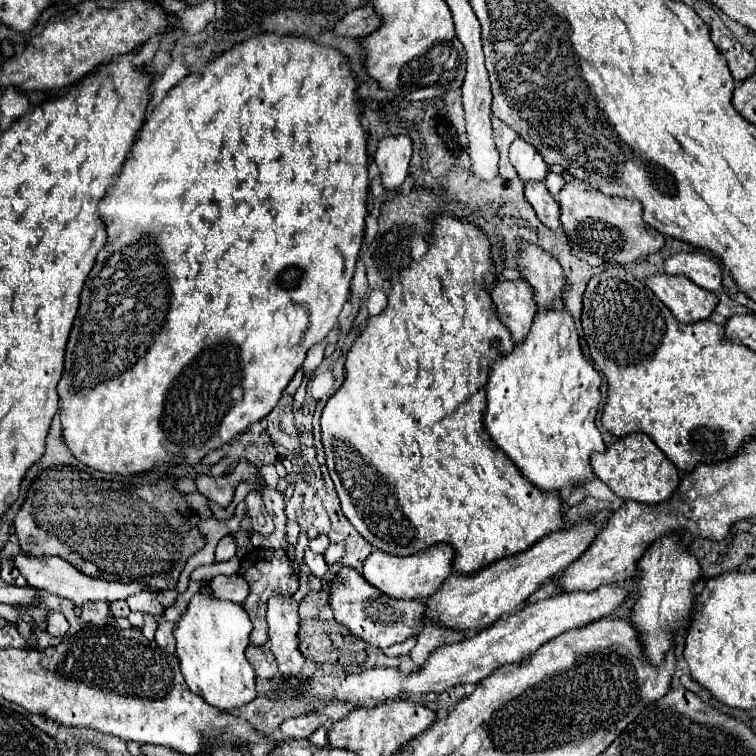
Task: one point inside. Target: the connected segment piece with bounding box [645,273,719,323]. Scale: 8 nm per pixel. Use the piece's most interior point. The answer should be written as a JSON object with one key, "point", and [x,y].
{"point":[688,303]}

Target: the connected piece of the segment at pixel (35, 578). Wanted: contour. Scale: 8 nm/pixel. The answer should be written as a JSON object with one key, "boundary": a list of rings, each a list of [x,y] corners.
{"boundary":[[[19,553],[15,559],[15,567],[21,571],[21,575],[27,579],[27,583],[35,589],[45,589],[49,593],[55,593],[59,597],[65,597],[77,605],[87,603],[87,601],[125,601],[131,595],[137,595],[141,591],[145,591],[147,587],[141,583],[111,583],[105,579],[97,579],[97,577],[89,577],[83,575],[81,571],[73,569],[65,559],[61,557],[31,557],[31,555],[23,555]]]}

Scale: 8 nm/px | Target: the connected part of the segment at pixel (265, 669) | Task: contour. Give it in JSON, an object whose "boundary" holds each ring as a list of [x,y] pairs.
{"boundary":[[[249,645],[245,655],[247,655],[247,661],[253,665],[257,677],[273,679],[277,675],[277,663],[275,663],[273,653],[269,651],[269,645],[263,645],[263,647]]]}

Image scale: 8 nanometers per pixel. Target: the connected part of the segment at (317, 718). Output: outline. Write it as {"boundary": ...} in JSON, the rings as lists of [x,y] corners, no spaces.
{"boundary":[[[307,713],[295,719],[287,719],[279,725],[279,731],[283,735],[283,739],[305,739],[309,737],[319,725],[323,725],[327,721],[327,715],[321,713]]]}

